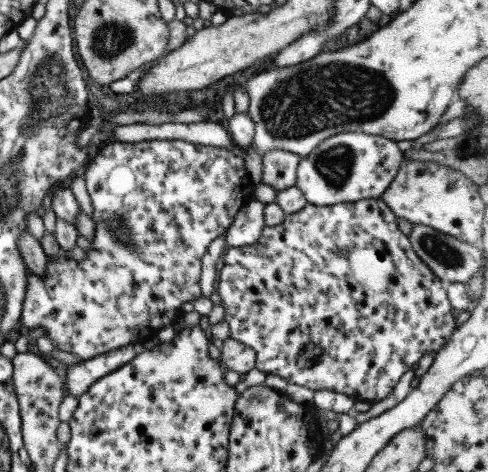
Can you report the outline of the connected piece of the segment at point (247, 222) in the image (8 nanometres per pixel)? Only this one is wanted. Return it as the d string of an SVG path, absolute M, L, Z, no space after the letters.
M255 200L241 208L233 218L232 225L222 234L224 245L231 248L255 244L263 232L263 227L266 227L263 209L264 205Z

